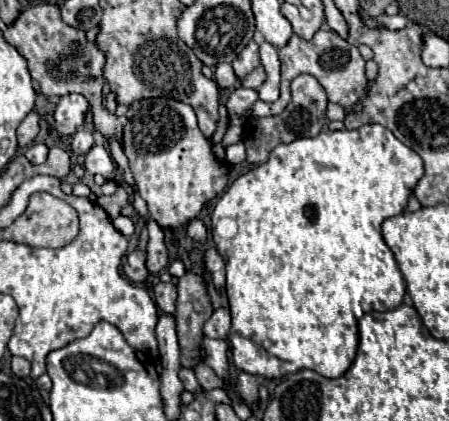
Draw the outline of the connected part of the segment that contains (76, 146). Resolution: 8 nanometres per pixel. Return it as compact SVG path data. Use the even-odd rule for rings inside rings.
M78 130L78 132L72 136L72 152L74 152L74 154L86 154L92 146L94 146L94 138L92 138L90 132Z

